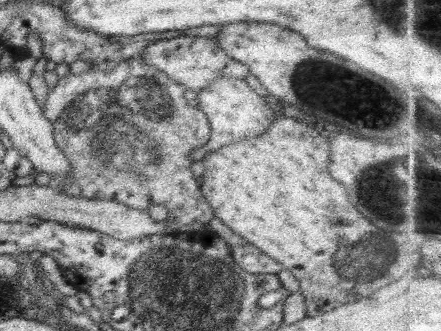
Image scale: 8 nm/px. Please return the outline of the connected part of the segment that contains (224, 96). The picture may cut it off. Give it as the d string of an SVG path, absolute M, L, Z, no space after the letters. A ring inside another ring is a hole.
M227 76L217 79L209 87L197 91L198 109L201 109L209 120L211 139L207 145L203 145L191 153L191 161L199 162L207 153L217 151L219 147L225 147L225 145L231 145L235 141L247 139L249 136L255 137L267 131L271 123L280 116L281 110L276 110L275 106L267 104L264 98L257 95L244 79Z

